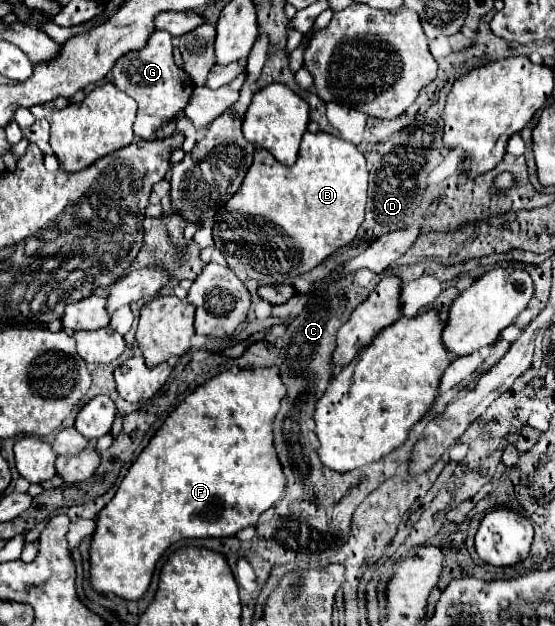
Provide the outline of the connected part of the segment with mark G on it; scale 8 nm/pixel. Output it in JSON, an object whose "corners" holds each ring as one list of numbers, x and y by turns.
{"corners":[[154,31,144,49,122,55,116,61,112,75,112,83,138,103,138,115,134,121,134,135,138,139,154,139,160,125,168,123,184,111,194,91,194,81,190,79,190,75,172,59,172,37,166,31]]}

